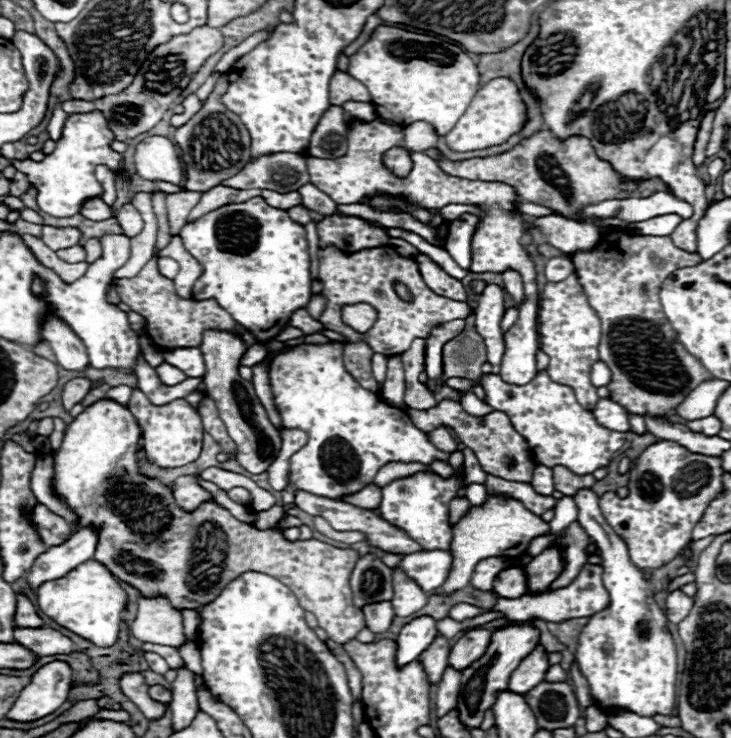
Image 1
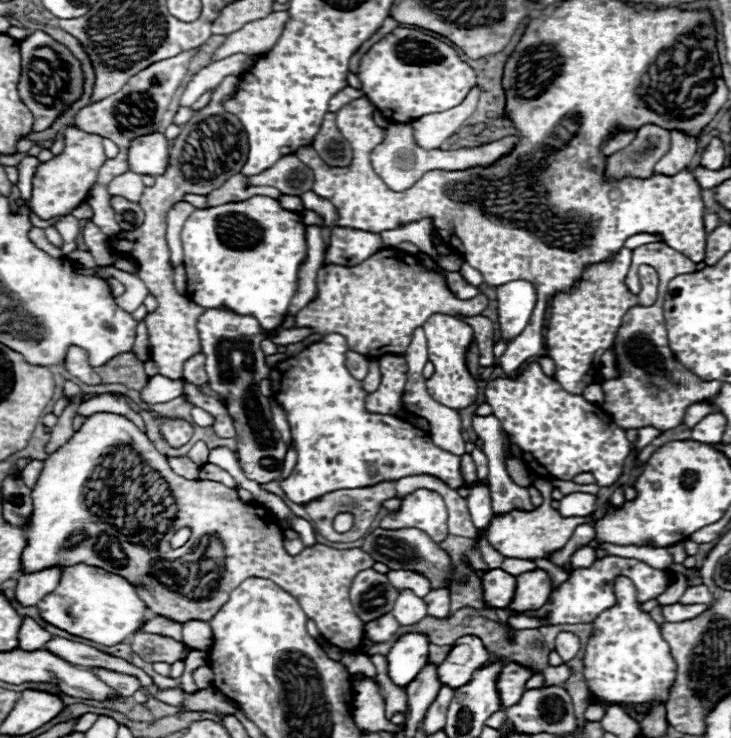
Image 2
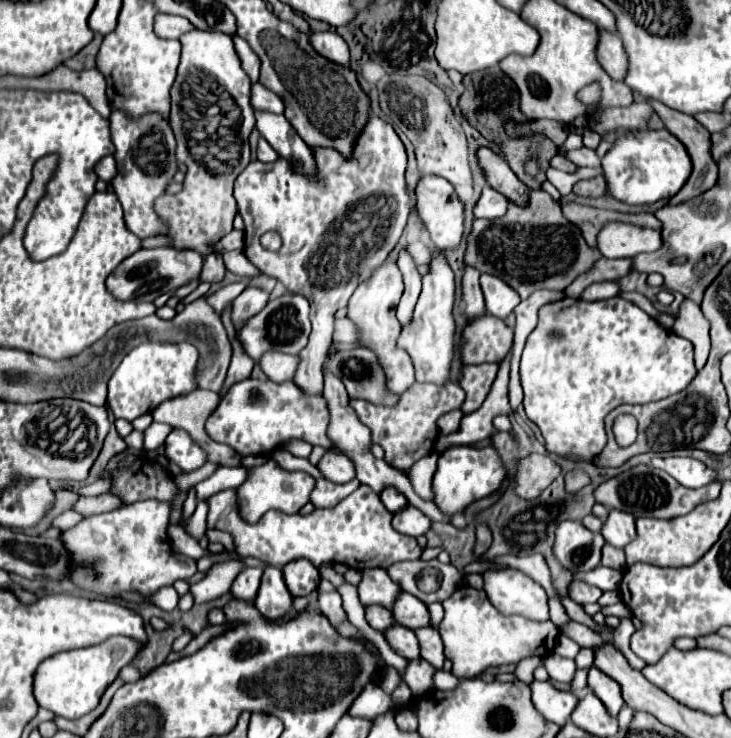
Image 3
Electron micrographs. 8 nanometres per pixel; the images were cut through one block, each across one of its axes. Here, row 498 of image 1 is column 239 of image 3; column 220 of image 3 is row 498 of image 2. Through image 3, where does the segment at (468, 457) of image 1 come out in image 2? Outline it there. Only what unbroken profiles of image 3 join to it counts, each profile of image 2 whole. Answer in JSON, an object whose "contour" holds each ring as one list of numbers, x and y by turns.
{"contour":[[416,490,416,494,408,494,402,498,398,510,390,512,380,520,382,528,418,528,426,532,436,544,440,544,448,536,448,514,444,500,440,494,432,490]]}

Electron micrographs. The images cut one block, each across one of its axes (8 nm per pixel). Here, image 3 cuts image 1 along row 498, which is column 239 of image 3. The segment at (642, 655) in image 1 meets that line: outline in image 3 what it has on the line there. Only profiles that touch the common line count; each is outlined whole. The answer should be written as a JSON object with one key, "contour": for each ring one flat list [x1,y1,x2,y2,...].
{"contour":[[244,568,236,576,236,580,234,580,232,588,230,588,230,594,234,598,242,598,246,602,252,602,256,598,256,590,260,586,260,578,262,578,262,568]]}

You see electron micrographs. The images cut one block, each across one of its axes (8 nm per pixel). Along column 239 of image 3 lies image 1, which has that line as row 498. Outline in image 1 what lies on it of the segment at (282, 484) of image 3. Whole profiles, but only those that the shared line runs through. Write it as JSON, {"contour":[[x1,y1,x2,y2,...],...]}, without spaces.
{"contour":[[488,496,484,506,472,506,470,514,466,514,452,530,452,542,450,542,450,552,452,552,452,570,436,594,454,594,456,590,464,588,470,584,470,576,474,572,474,566,490,556,520,556,528,550,528,544,544,536,550,530,548,522,544,522,540,516,532,514,528,508,524,508,518,500,512,498,498,498,498,496]]}

